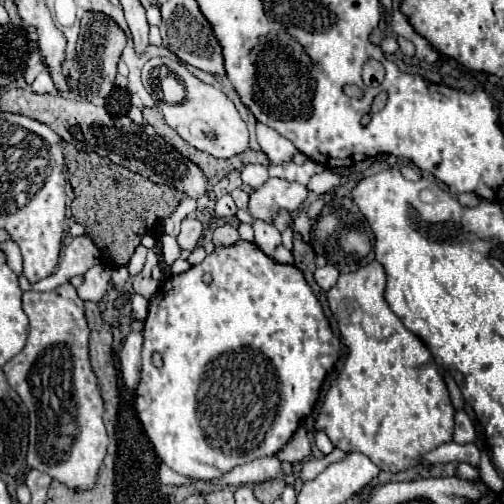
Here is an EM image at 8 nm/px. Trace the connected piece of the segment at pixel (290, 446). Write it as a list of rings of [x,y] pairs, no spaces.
[[[299,427],[295,431],[293,439],[277,453],[277,457],[281,461],[289,461],[289,463],[305,461],[305,459],[309,459],[309,455],[311,455],[311,443],[309,443],[309,437],[307,437],[305,427]]]

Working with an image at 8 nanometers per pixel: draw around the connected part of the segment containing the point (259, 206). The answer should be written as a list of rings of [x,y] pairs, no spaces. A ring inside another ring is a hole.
[[[269,179],[263,187],[255,189],[249,199],[249,213],[255,219],[263,219],[271,223],[273,213],[277,209],[295,211],[303,199],[307,197],[309,189],[301,183],[289,183],[283,179]]]

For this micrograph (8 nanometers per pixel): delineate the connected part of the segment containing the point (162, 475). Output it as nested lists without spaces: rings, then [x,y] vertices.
[[[162,463],[159,466],[158,476],[160,479],[161,485],[185,485],[185,483],[189,483],[191,479],[187,479],[187,477],[183,477],[183,475],[179,475],[179,473],[175,473],[172,469]]]

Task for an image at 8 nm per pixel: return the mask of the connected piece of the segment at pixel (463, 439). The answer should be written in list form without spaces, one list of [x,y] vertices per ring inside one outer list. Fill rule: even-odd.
[[[457,411],[455,415],[455,437],[453,441],[455,443],[475,443],[477,439],[477,433],[475,433],[475,427],[473,427],[473,421],[467,417],[465,411]]]

